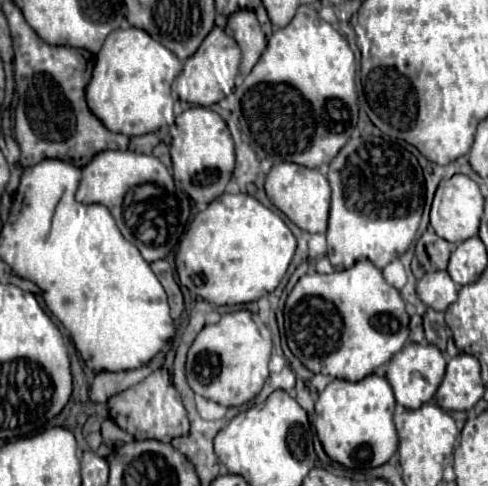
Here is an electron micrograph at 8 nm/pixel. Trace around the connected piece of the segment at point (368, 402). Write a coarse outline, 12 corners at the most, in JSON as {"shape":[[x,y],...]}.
{"shape":[[384,377],[334,379],[312,423],[330,459],[384,465],[398,449]]}

